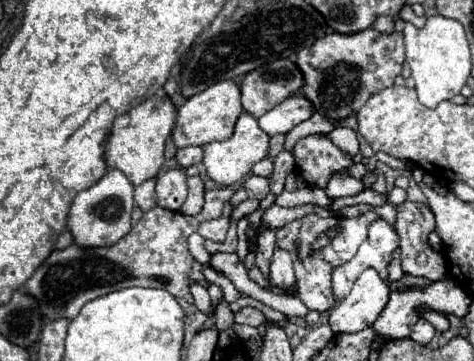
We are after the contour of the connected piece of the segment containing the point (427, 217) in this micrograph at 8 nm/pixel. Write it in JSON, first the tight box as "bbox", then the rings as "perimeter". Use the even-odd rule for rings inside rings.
{"bbox":[395,202,447,280],"perimeter":[[[403,202],[397,206],[397,222],[395,222],[395,230],[401,238],[401,264],[403,270],[411,276],[423,276],[427,280],[441,280],[447,272],[445,268],[445,260],[439,252],[431,250],[427,244],[427,236],[435,230],[435,216],[431,212],[431,208],[427,204],[419,204],[419,202]]]}

